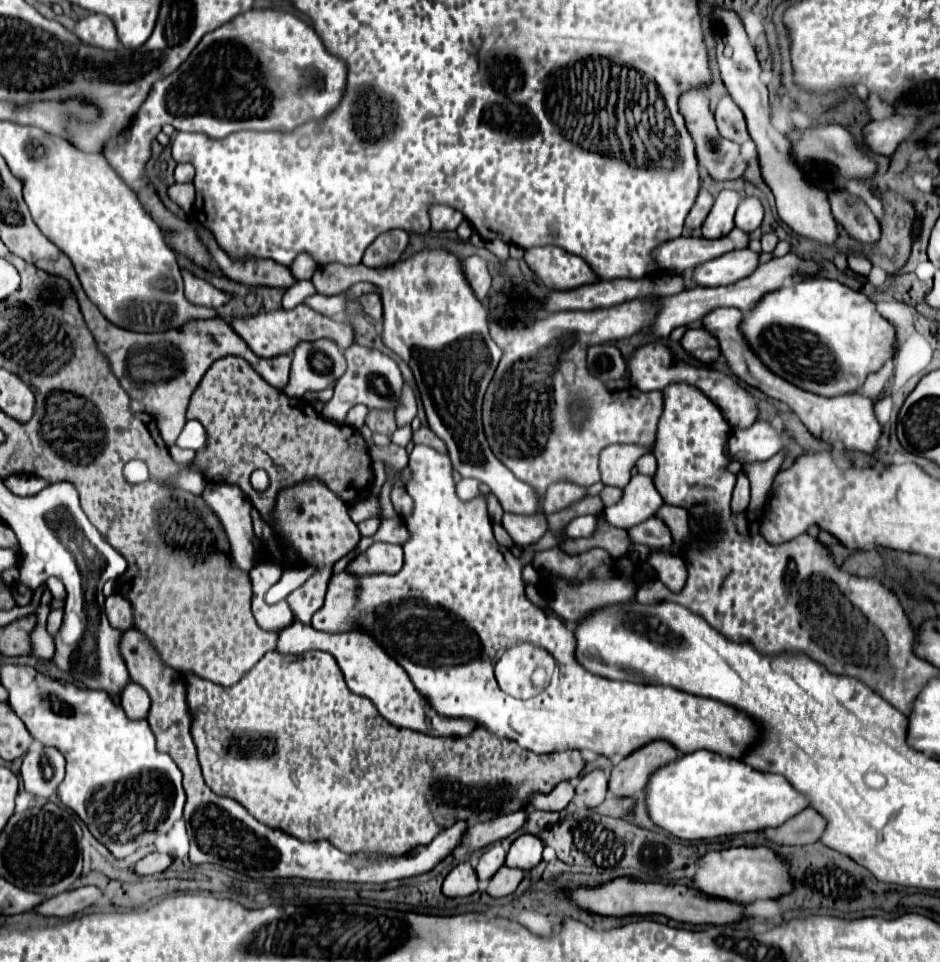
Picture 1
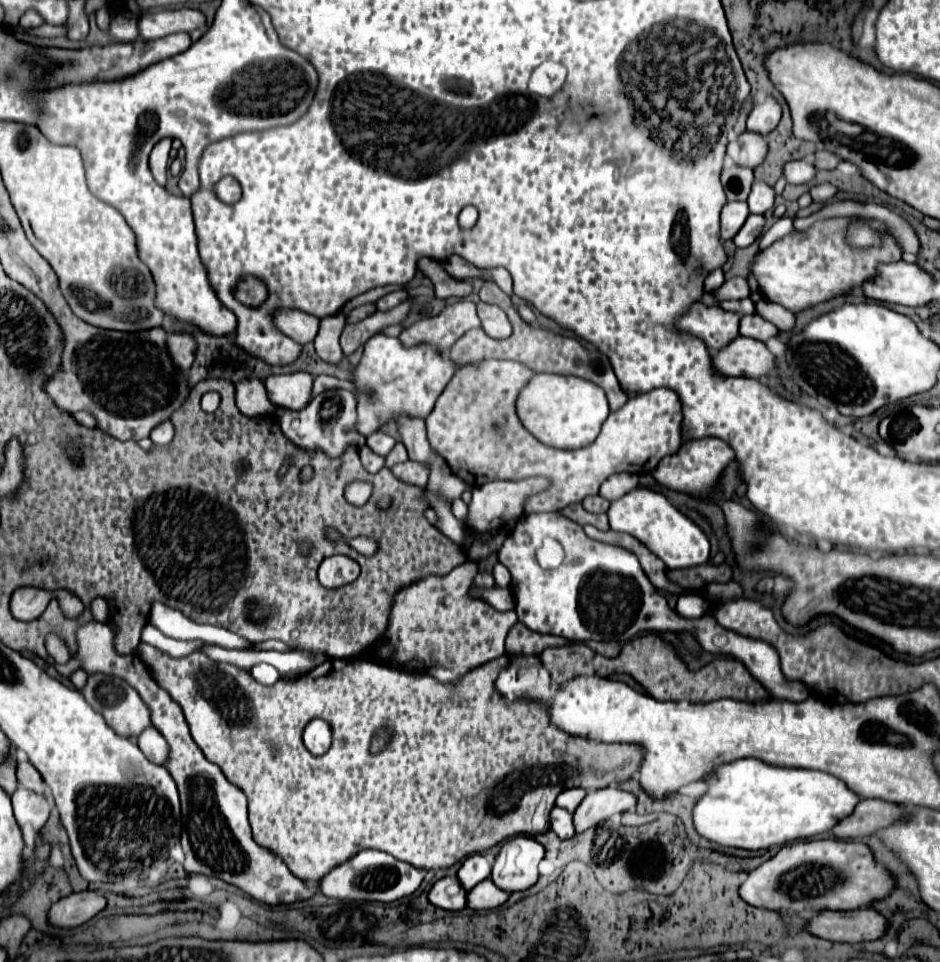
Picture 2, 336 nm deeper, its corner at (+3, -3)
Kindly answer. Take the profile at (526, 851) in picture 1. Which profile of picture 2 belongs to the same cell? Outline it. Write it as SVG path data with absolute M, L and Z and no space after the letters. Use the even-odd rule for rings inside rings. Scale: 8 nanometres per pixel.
M528 836L508 840L492 866L492 882L510 892L528 890L538 880L538 862L544 858L544 848Z

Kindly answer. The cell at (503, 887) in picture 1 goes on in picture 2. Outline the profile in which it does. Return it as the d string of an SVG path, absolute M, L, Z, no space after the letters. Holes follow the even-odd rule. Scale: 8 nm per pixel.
M488 878L468 892L466 906L470 910L492 910L502 906L506 900L508 900L508 892L494 886L494 882Z

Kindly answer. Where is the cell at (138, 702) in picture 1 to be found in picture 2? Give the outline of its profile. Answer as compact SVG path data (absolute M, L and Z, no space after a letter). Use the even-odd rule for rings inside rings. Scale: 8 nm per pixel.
M148 728L138 736L138 746L144 752L144 756L158 766L164 766L168 762L168 742L164 740L164 736L156 730L156 728Z

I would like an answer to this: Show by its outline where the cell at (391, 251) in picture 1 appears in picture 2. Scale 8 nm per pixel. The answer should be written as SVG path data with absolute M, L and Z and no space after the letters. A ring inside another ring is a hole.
M366 304L366 306L360 306L360 308L356 308L356 310L352 310L352 312L348 314L346 322L348 322L348 324L356 324L356 322L360 322L360 320L368 318L374 310L376 310L376 304Z

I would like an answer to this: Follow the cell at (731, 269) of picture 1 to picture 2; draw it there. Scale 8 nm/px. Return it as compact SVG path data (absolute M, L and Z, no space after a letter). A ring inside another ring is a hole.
M828 218L820 220L820 224L812 224L812 228L798 232L792 230L786 234L782 240L774 242L770 248L760 252L750 270L754 272L760 292L764 294L766 300L776 302L784 306L786 310L798 314L806 308L812 308L820 302L832 300L836 296L844 296L852 292L854 288L860 288L866 280L874 278L878 274L880 264L890 264L902 260L902 248L896 244L896 238L884 224L878 220L868 220L868 218ZM854 222L864 222L868 224L880 238L882 244L878 248L854 248L846 240L846 230Z

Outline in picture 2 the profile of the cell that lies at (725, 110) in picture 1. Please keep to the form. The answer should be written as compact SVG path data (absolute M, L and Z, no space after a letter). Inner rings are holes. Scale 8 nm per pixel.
M744 132L742 136L738 136L738 140L728 144L728 158L744 168L756 168L764 162L768 152L768 144L762 136L754 134L754 132Z

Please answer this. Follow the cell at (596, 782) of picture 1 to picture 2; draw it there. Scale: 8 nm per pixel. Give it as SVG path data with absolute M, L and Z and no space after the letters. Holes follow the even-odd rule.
M554 806L550 812L550 830L556 832L558 838L566 840L574 836L574 824L572 824L572 814L566 812L564 808Z

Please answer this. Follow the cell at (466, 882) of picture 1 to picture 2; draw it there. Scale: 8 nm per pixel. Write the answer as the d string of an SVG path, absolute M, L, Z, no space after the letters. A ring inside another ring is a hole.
M444 876L432 886L428 900L442 910L462 910L466 906L466 890L456 876Z

